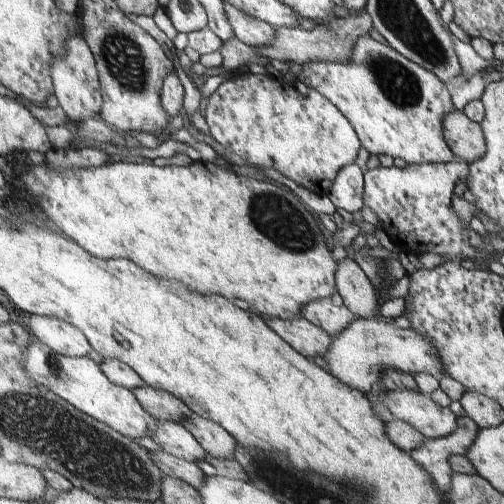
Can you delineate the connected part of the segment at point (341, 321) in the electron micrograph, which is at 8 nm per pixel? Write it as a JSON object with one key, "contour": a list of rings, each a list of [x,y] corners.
{"contour":[[[326,298],[306,304],[302,314],[307,320],[324,328],[332,336],[342,334],[357,320],[356,314],[347,305],[336,306],[331,299]]]}

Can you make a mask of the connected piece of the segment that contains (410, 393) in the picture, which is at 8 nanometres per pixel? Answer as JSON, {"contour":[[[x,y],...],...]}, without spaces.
{"contour":[[[385,390],[384,405],[398,420],[414,426],[424,437],[450,436],[456,430],[456,416],[449,407],[434,404],[430,396],[414,390]]]}

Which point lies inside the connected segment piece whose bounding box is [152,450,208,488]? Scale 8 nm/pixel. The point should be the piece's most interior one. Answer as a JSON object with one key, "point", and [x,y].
{"point":[172,465]}

